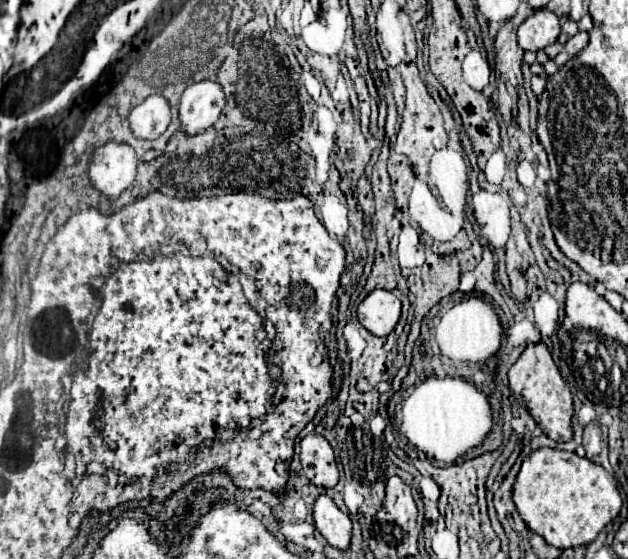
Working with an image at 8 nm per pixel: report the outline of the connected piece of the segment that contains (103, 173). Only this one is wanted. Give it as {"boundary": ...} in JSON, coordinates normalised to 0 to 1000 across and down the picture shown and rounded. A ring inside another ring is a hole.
{"boundary":[[[174,250],[148,272],[142,301],[145,329],[174,354],[183,354],[205,336],[215,322],[215,308],[218,279],[209,258]]]}

